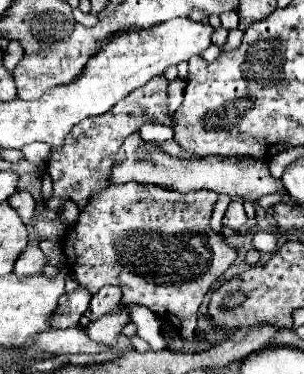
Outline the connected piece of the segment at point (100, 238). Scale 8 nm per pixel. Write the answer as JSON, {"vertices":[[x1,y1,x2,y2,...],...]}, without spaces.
{"vertices":[[110,184,98,198,92,198,86,210,80,212,78,222,68,230,64,240,64,254,70,270,80,280,80,286,90,290,90,294,98,292,102,286,112,284,122,288,122,310,110,312,100,320,92,322,86,328,90,340,100,346,114,346,122,334,122,328,130,324,130,308,146,306,158,318,168,320,180,332,186,342,192,342,196,330,198,306,210,286,224,274,224,270,236,260,236,250,226,244,226,240,212,232,210,216,212,216,212,196,214,192,198,190,190,194,180,194,172,190,162,190,152,184]]}

